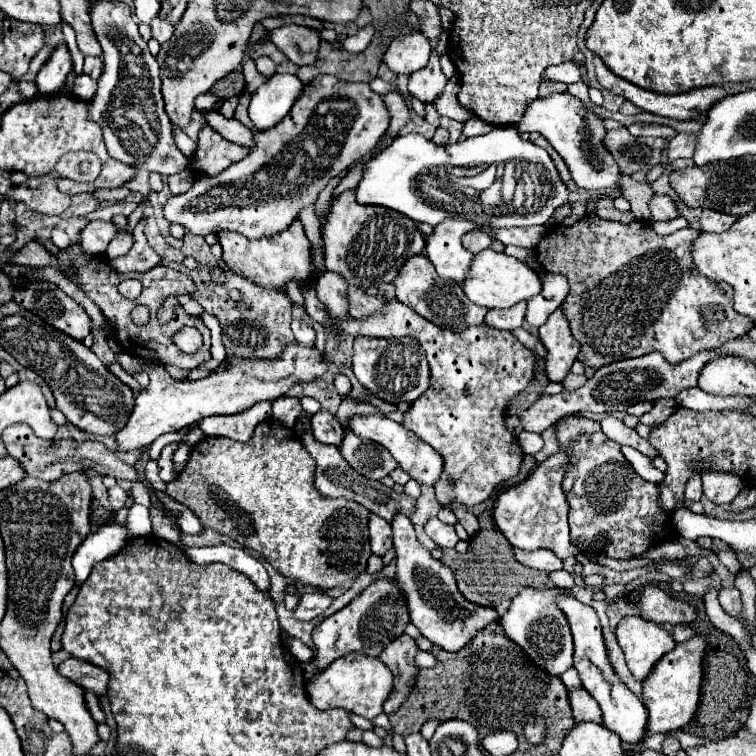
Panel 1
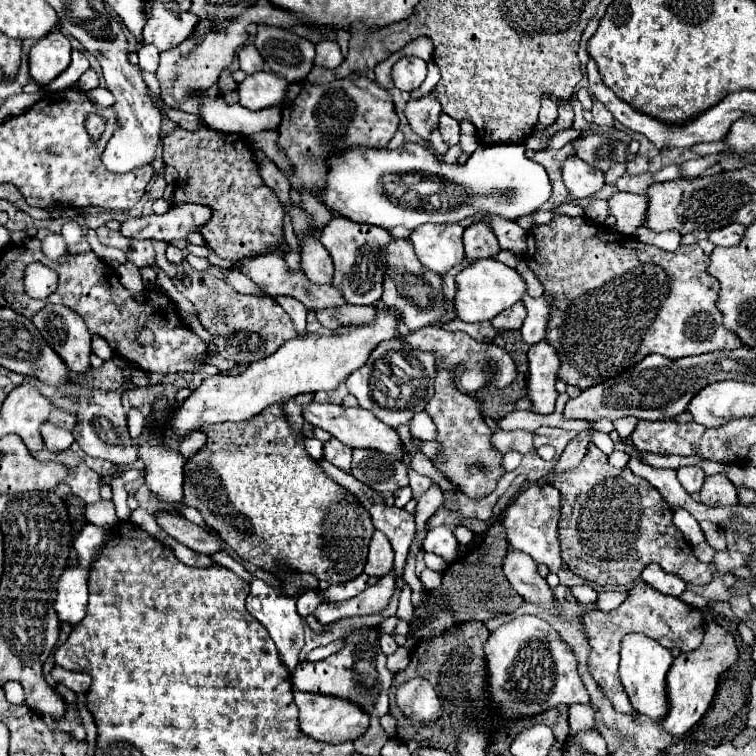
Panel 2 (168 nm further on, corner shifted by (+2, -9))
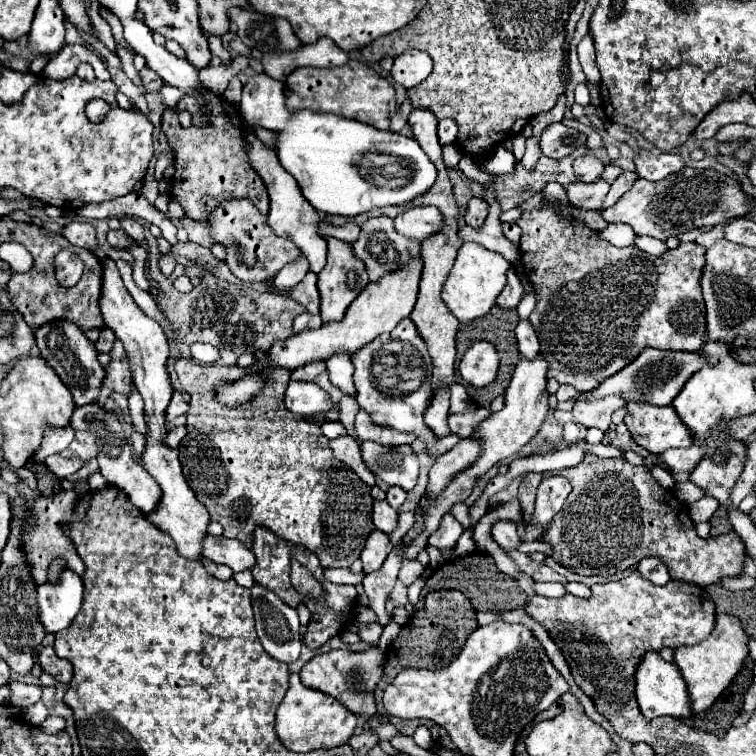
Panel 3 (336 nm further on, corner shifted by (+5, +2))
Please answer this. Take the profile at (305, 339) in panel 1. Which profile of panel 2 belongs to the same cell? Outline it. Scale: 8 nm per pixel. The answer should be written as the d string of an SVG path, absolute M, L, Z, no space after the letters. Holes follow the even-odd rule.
M277 296L275 298L277 302L279 302L279 306L291 316L291 320L293 320L293 324L295 324L295 328L297 328L297 332L303 336L303 334L307 334L307 330L305 330L305 318L307 318L307 308L299 302L299 300L293 300L291 296Z

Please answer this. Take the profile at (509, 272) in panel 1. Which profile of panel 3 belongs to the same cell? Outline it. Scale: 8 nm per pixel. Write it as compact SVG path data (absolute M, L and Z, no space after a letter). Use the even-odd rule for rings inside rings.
M464 243L458 249L456 263L442 289L442 301L448 305L458 323L468 323L476 317L482 317L484 313L488 313L488 309L496 305L496 297L506 285L506 273L510 267L512 265L500 253L488 251L478 243Z

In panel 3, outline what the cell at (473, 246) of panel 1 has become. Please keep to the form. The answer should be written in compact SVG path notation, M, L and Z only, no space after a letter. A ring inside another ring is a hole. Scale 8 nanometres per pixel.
M472 197L470 203L468 203L468 209L466 209L466 217L464 217L466 223L470 227L474 227L474 229L480 229L484 225L486 217L488 217L488 205L486 205L486 201Z

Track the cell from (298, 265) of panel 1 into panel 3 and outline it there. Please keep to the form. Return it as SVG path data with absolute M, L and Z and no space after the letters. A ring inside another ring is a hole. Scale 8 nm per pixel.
M162 115L162 133L166 133L168 145L174 151L174 185L170 189L172 201L182 205L186 217L206 223L210 213L222 203L232 199L248 199L268 215L270 199L262 177L248 161L248 147L242 137L240 117L214 117L212 123L192 125L184 129L176 115Z

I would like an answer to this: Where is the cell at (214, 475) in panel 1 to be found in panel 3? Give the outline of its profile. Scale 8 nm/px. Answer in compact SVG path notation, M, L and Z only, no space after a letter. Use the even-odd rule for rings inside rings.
M180 357L176 359L174 363L176 367L176 373L178 373L178 379L184 387L184 391L190 393L190 409L188 409L188 419L186 419L186 425L190 429L190 433L184 437L184 443L180 443L178 451L180 451L180 463L182 463L182 471L184 471L184 477L190 485L192 491L196 491L196 497L202 501L202 505L210 511L210 517L214 521L218 521L222 527L224 527L224 537L230 537L230 539L238 539L240 543L248 545L248 549L252 547L252 539L254 539L254 529L256 527L266 527L266 529L272 529L272 533L276 533L276 537L282 537L294 545L304 545L306 549L310 549L312 553L318 555L322 567L350 567L362 553L364 549L364 543L368 539L368 535L372 533L374 529L374 523L372 523L372 495L370 495L370 487L364 485L364 481L360 481L360 477L356 477L356 473L352 473L352 469L348 469L344 463L338 461L338 465L334 465L334 459L330 455L330 449L328 449L328 437L324 437L320 433L320 427L314 425L314 423L308 423L304 419L296 419L292 411L288 411L284 407L284 385L290 381L290 373L276 373L276 377L272 377L272 385L266 385L264 387L264 393L260 393L260 397L256 397L256 401L252 401L252 405L248 407L248 411L244 413L246 417L238 417L234 413L230 413L228 409L216 405L214 401L214 393L212 389L220 383L220 381L230 381L230 379L236 379L244 373L248 373L246 369L242 367L200 367L196 361L188 359L188 357Z

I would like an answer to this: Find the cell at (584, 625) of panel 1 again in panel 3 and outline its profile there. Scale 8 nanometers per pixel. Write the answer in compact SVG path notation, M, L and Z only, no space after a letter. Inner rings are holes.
M496 521L492 527L492 537L504 551L518 551L518 547L522 543L516 533L514 521Z

